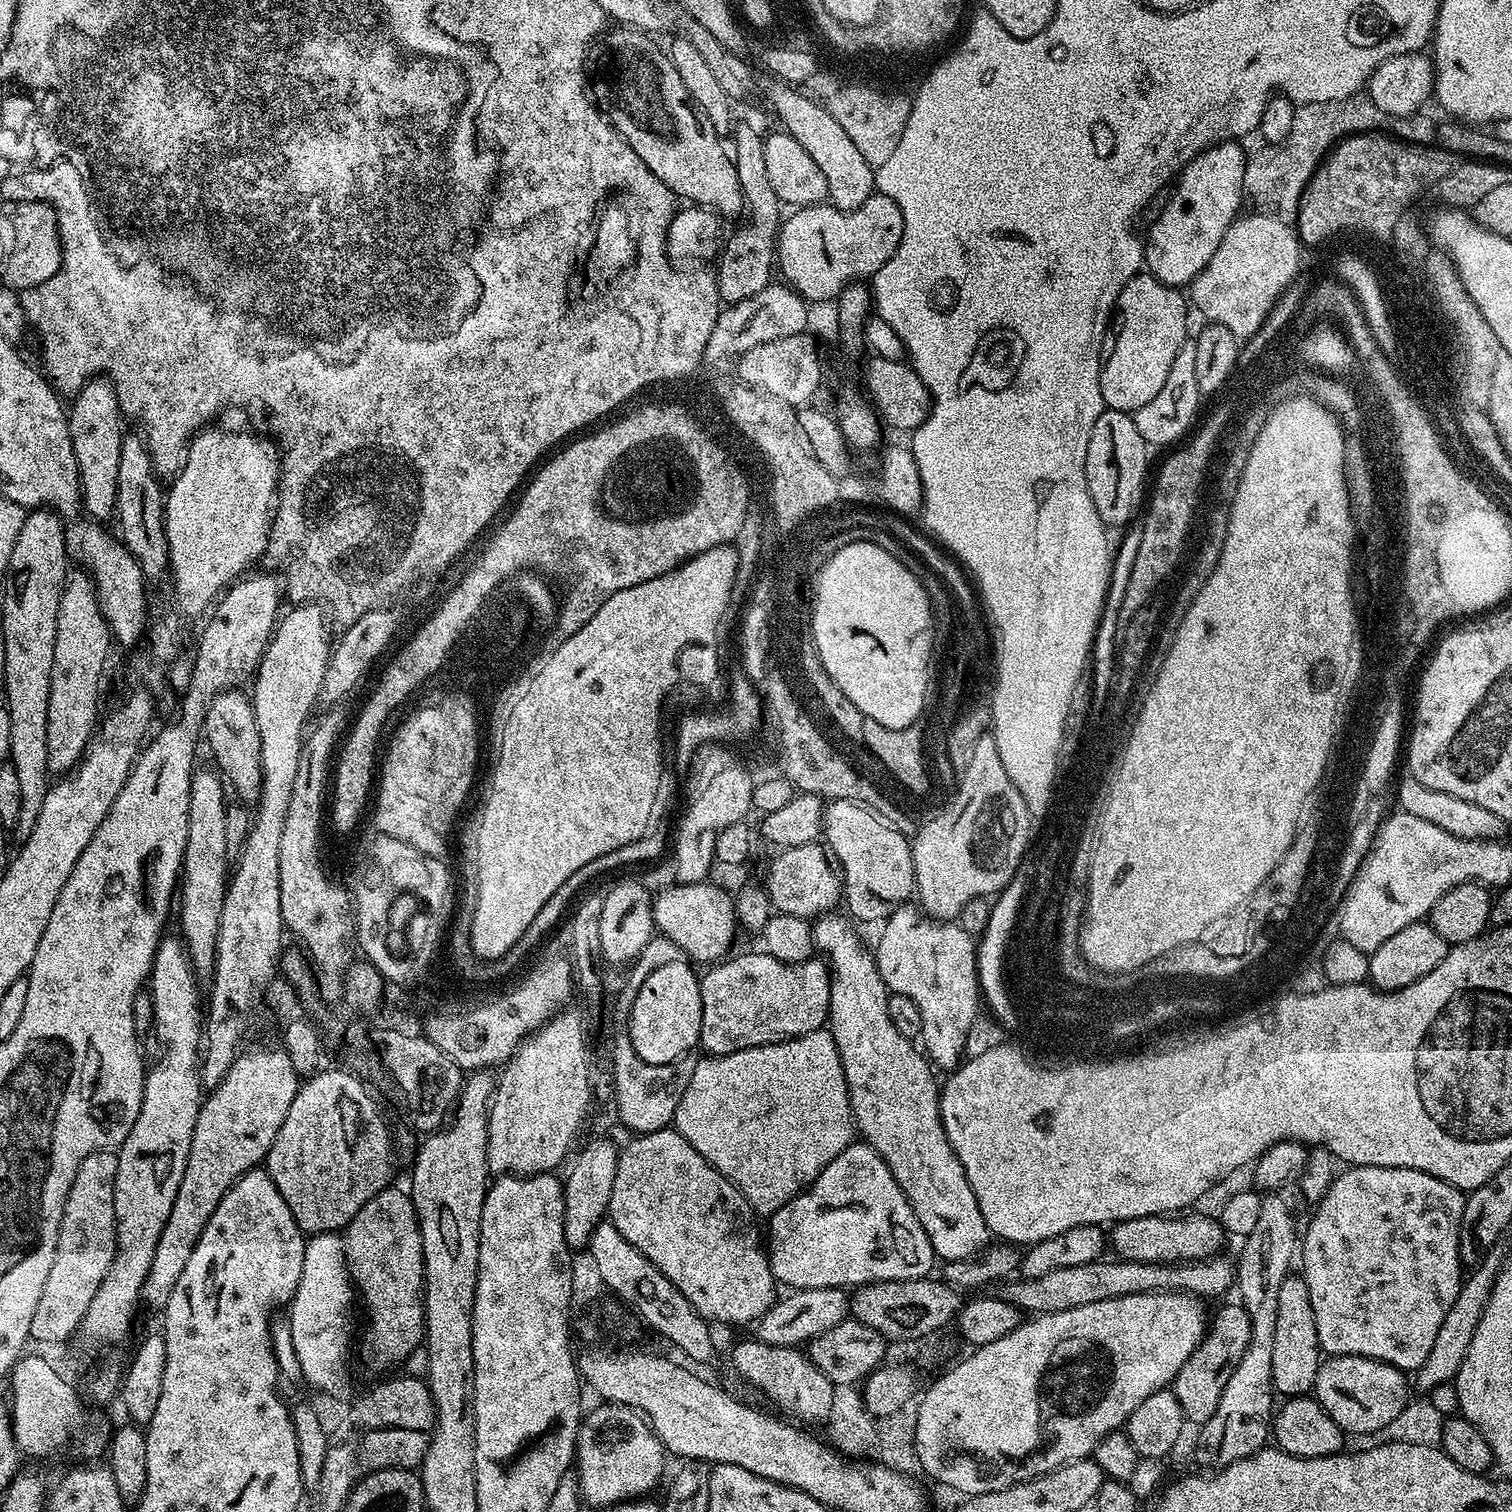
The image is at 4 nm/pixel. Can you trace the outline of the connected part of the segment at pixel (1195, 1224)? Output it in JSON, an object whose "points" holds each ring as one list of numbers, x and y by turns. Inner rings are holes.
{"points":[[1143,1216,1142,1218,1130,1218,1121,1220,1110,1228,1110,1248,1121,1260,1129,1260,1131,1264,1175,1264,1201,1258,1211,1258,1221,1251,1226,1233,1220,1225,1219,1219,1212,1216,1188,1216,1185,1220,1180,1218,1165,1218,1164,1216]]}

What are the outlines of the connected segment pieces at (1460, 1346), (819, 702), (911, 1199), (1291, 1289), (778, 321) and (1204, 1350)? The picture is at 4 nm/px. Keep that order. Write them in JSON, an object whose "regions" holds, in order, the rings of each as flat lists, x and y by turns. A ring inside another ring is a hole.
{"regions":[[[1499,1247,1491,1248,1487,1256,1471,1269,1472,1272,1463,1277,1458,1298,1454,1298,1454,1306,1446,1313,1446,1319,1442,1321,1442,1327,1434,1337,1434,1346,1430,1346,1430,1354,1426,1354,1426,1362,1415,1369,1414,1384,1424,1390,1431,1390,1439,1384,1448,1381,1455,1381,1458,1370,1470,1350,1470,1342,1474,1342,1474,1334,1478,1330,1478,1322,1484,1313,1484,1307,1492,1287,1496,1281,1496,1276,1500,1273,1500,1265,1504,1262,1505,1253]],[[810,635,806,642,808,642,808,646,810,646,810,650,812,650,812,654,814,654,816,662,818,662,818,668,822,670,822,674,826,676,826,680,830,682,830,686,832,686,832,688,834,688,835,691,838,692,844,700,846,700,846,704,848,704,848,706,840,706,838,716,834,716,834,714,830,712,830,708,826,706,828,702,826,702,826,700,822,700,822,698,820,698,820,694,818,694,818,696,814,696,814,698,804,694,804,700,802,700,802,694,798,694,798,696,794,696,794,698,798,698,798,702,800,702,798,706,800,706,801,715,804,715,805,719,812,724,813,731,816,731,816,735,820,736,820,739,823,740,824,744,827,744,829,751,832,751,833,755,836,755,837,759,844,764,844,767,851,771,857,779,860,779,860,772,858,772,858,770,862,770,862,766,858,766,858,762,882,762,883,759,878,755,877,751,872,750,872,746,870,746,868,741,866,741,866,738,864,738,864,734,862,734,862,722,870,720,870,722,874,722,874,724,881,725,881,728,884,728,884,730,891,731,899,731,904,728,908,728,910,724,908,722,897,722,896,725,889,726,885,720,876,720,872,716,872,712,858,710,857,704,855,702,850,702,847,690,845,688,840,688,840,680,834,679,832,677,832,672,826,671,824,656,818,655,816,639]],[[825,914,819,917,819,919,815,921,812,929,812,939,816,941,817,949,819,949,821,953,823,951,828,952,828,956,826,955,826,963,830,969,832,978,832,985,830,986,830,1006,828,1007,828,1024,830,1025,830,1031,836,1043,836,1049,840,1055,844,1077,848,1083,848,1101,852,1103,852,1118,855,1127,858,1129,859,1135,860,1132,864,1135,861,1136,863,1143,872,1147,886,1162,890,1174,896,1180,896,1185,900,1188,901,1197,908,1201,912,1209,912,1214,919,1231,926,1237,927,1243,928,1240,932,1243,933,1250,931,1249,931,1251,935,1253,937,1257,940,1255,942,1258,941,1261,944,1262,949,1260,969,1260,971,1256,978,1255,981,1250,988,1247,990,1243,990,1233,986,1222,982,1218,982,1210,978,1206,978,1198,972,1189,972,1181,966,1178,966,1170,962,1166,960,1159,954,1154,954,1150,950,1146,950,1142,944,1133,944,1123,940,1117,941,1089,938,1087,938,1080,936,1084,935,1076,937,1073,934,1071,933,1065,930,1063,927,1055,925,1055,917,1045,916,1049,915,1046,912,1045,915,1043,913,1043,909,1037,900,1033,898,1026,894,1026,894,1022,890,1022,890,1014,888,1013,888,997,890,993,886,985,882,982,882,974,878,974,873,953,869,951,869,949,868,952,864,949,864,944,860,941,859,934,856,933,842,917,836,915,837,914]],[[1289,1274,1278,1290,1278,1322,1274,1326,1272,1355,1272,1387,1281,1397,1291,1398,1311,1393,1322,1363,1318,1342,1318,1326,1314,1326,1314,1306,1310,1306,1310,1290,1303,1275]],[[783,282,767,284,758,294,742,302,729,305,721,311,714,330,710,330,710,342,706,344,704,360,720,364,723,360,739,358,746,350,762,346,762,342,774,342,774,338,790,338,805,331,808,324,808,308,804,297,798,295,791,286]],[[1233,1302,1225,1308,1220,1308,1211,1317,1207,1325,1204,1340,1190,1354,1190,1358,1178,1370,1176,1379,1172,1381,1170,1389,1177,1396,1178,1404,1182,1408,1182,1414,1189,1425,1199,1426,1218,1410,1218,1402,1222,1398,1222,1390,1226,1390,1226,1382,1230,1382,1230,1374,1234,1362,1246,1350,1250,1342,1252,1323,1246,1314,1243,1304]]]}

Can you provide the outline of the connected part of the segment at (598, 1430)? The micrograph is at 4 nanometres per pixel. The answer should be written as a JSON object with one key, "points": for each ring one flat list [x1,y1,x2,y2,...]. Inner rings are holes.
{"points":[[597,1403,592,1413,580,1421,580,1430,576,1433,576,1455,574,1457,574,1475,580,1482,580,1494,585,1505,592,1508,611,1509,613,1504,623,1504,649,1495,648,1491,660,1480,664,1472,666,1449,660,1439,652,1433,652,1426,636,1409,627,1404]]}

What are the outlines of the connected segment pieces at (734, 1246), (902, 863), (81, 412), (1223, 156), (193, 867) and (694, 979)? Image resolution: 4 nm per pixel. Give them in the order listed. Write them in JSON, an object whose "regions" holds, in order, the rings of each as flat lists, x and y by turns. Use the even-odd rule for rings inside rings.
{"regions":[[[675,1127,660,1128,657,1132,646,1132,632,1139,636,1140,630,1141,625,1148,619,1149,620,1157,618,1158,618,1170,614,1174,614,1190,610,1190,610,1202,608,1203,607,1215,612,1225,618,1230,618,1234,622,1234,622,1238,626,1238,630,1246,637,1248,678,1291,682,1292,684,1297,692,1303,698,1315,704,1317,705,1320,709,1322,717,1320,720,1324,750,1323,749,1325,759,1321,762,1313,777,1299,778,1281,772,1272,772,1267,768,1265,768,1254,762,1247,762,1232,761,1229,760,1232,756,1229,755,1222,757,1221,754,1219,753,1210,746,1202,746,1198,718,1169,710,1166,710,1162,706,1162,706,1158,702,1158,702,1154,698,1154,698,1150,694,1150,694,1146,690,1146,690,1142,686,1142,686,1138,682,1138,682,1134,676,1131]],[[834,800,824,810,823,843,842,873,842,900,860,920,883,922,913,899,916,867,909,837,854,800]],[[107,378,89,380,79,392,75,393,73,400,76,401,73,402,72,408,70,404,67,417,72,449,78,462,82,508,91,519,108,522,108,519,110,521,113,519,116,511,118,462,122,456,122,444,126,435,120,403,111,380]],[[1225,142,1201,152,1182,169,1175,181,1176,193,1169,198,1168,205,1146,235,1144,264,1151,276,1171,288,1188,286,1206,262,1214,258,1218,242,1222,242,1226,230,1241,211,1240,199,1246,196,1243,182,1246,164,1241,145]],[[197,767,192,773,182,883,178,888,181,932,179,935,182,937,192,970,200,978,211,977,212,970,216,966,218,926,230,879,230,857,226,850,228,804,226,799,224,800,224,787,226,788,225,781,215,767]],[[685,959,656,967,639,987,629,1012,627,1030,635,1053,650,1065,672,1064,699,1045,702,1000,699,975]]]}

